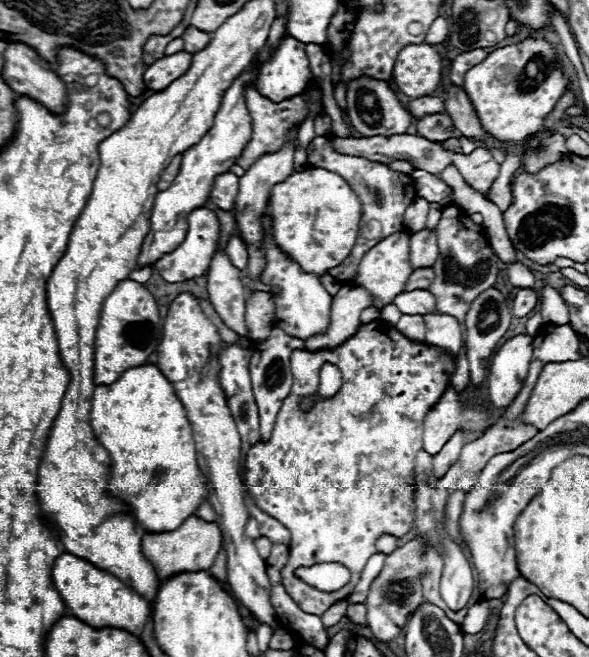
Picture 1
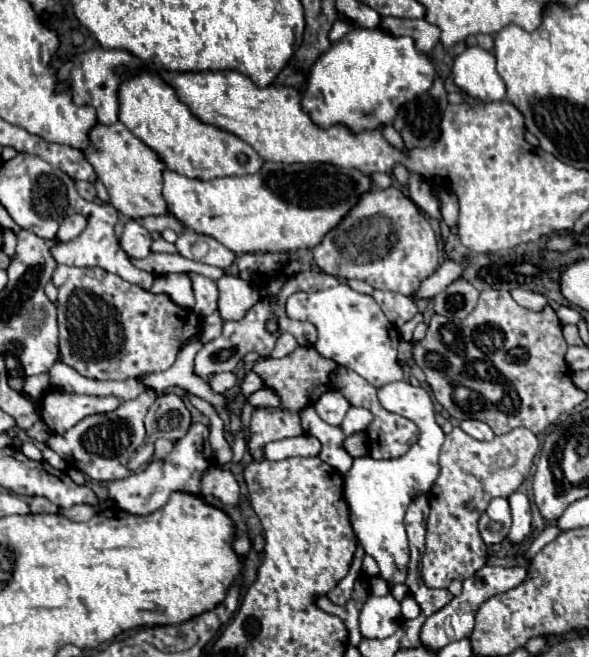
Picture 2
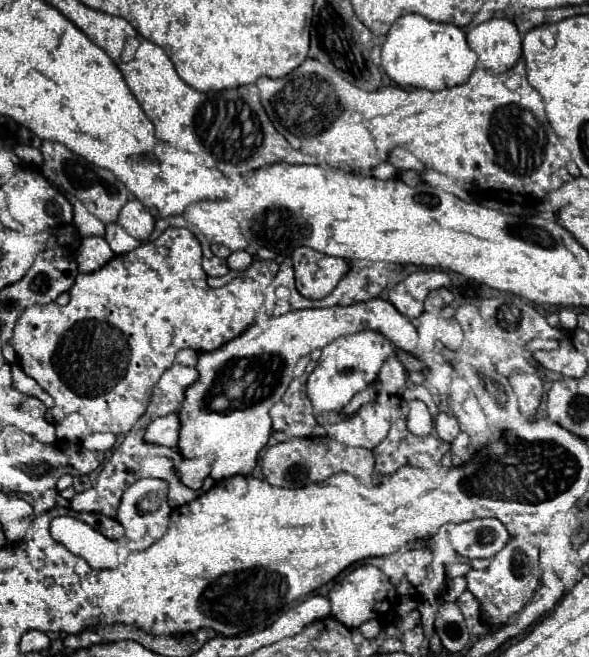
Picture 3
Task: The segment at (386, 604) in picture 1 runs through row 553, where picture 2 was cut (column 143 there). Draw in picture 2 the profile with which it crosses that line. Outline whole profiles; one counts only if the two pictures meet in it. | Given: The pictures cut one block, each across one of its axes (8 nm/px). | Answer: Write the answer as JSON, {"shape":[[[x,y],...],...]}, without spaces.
{"shape":[[[148,388],[136,400],[122,402],[114,412],[88,416],[82,422],[78,422],[74,428],[70,428],[66,434],[50,434],[46,446],[52,448],[70,466],[90,476],[92,480],[112,482],[112,480],[126,478],[130,474],[130,470],[126,470],[126,462],[132,456],[132,450],[136,450],[144,440],[142,422],[146,410],[152,406],[154,400],[156,400],[156,392]]]}

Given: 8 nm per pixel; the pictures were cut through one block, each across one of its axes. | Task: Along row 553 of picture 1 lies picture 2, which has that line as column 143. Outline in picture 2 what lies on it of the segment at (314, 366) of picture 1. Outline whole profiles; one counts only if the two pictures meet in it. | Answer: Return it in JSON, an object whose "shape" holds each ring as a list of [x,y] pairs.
{"shape":[[[58,266],[52,282],[58,288],[60,360],[86,378],[124,380],[168,370],[178,348],[202,330],[200,316],[176,306],[168,294],[152,294],[102,268]]]}

